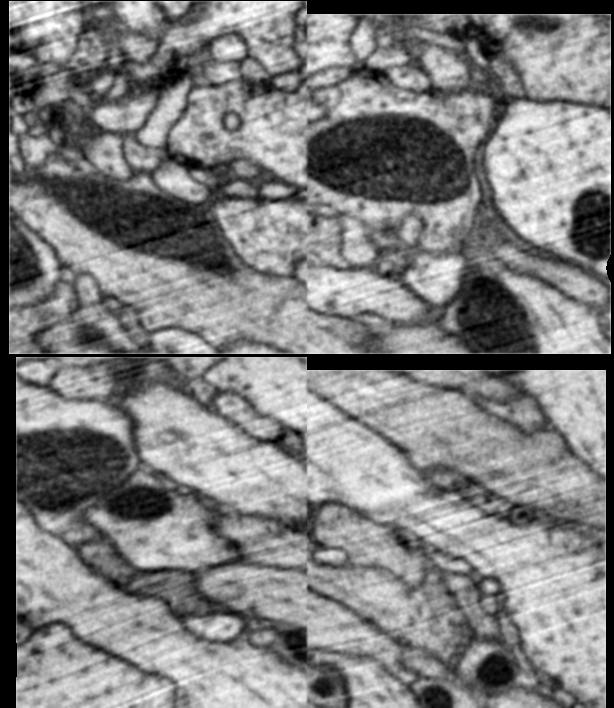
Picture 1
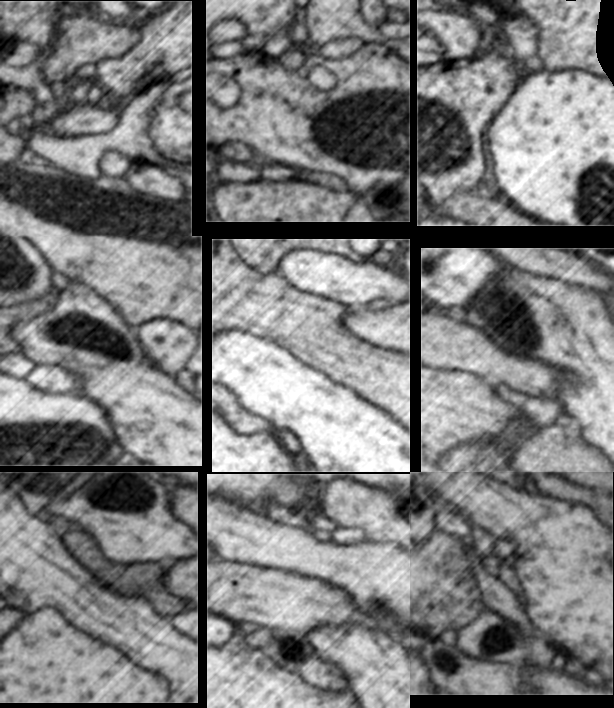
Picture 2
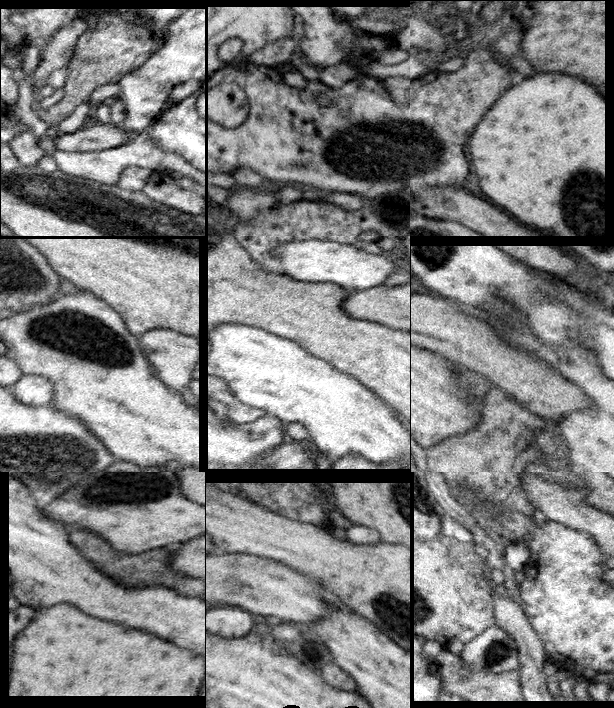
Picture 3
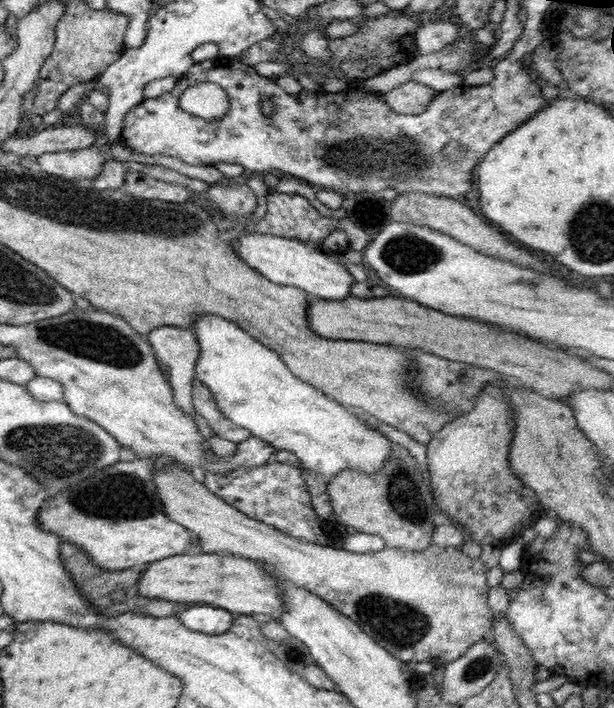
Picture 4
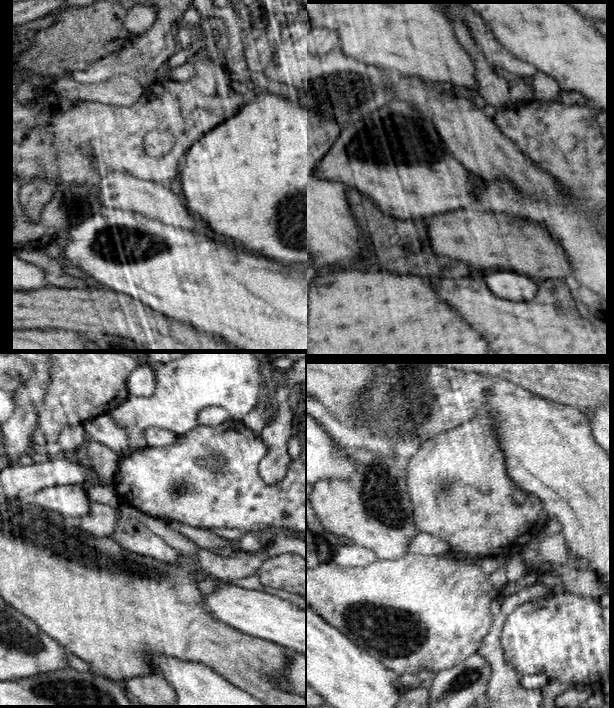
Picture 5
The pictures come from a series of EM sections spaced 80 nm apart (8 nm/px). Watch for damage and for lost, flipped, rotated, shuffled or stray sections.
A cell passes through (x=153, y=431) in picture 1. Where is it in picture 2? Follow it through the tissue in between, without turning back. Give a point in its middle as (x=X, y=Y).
(x=154, y=418)

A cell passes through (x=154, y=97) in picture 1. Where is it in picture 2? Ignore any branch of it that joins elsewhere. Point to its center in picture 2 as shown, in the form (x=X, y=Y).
(x=80, y=121)

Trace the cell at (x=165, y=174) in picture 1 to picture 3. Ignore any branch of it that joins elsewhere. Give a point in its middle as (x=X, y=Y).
(x=160, y=188)

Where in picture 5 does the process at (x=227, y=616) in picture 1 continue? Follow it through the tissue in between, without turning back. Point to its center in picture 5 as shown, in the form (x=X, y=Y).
(x=512, y=286)

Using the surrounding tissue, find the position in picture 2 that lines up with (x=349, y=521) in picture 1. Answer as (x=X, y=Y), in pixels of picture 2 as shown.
(x=364, y=500)

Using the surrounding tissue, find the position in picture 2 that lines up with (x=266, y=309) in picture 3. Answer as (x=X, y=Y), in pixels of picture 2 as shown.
(x=253, y=311)

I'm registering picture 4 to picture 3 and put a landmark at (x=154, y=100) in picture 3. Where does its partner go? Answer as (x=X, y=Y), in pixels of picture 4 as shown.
(x=135, y=95)

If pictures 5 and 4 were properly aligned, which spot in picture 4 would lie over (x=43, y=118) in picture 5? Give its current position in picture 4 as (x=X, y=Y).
(x=331, y=125)

